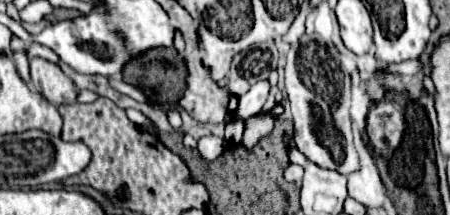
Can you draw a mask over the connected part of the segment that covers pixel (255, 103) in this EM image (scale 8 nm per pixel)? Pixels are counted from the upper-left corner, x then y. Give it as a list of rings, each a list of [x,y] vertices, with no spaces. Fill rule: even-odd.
[[[267,80],[265,82],[257,82],[247,94],[243,94],[239,98],[237,110],[233,114],[229,112],[225,116],[225,124],[233,122],[233,120],[247,120],[247,118],[259,114],[263,104],[265,104],[265,100],[267,100],[267,94],[269,94],[269,82]]]

